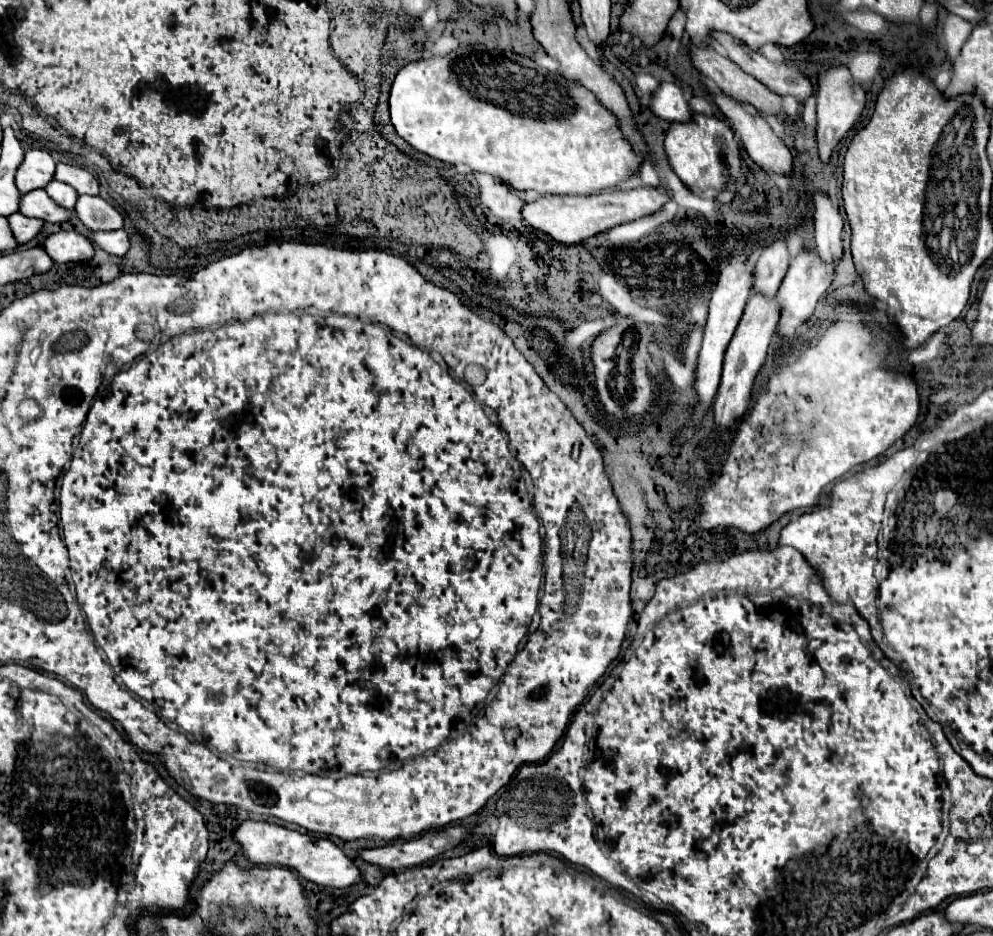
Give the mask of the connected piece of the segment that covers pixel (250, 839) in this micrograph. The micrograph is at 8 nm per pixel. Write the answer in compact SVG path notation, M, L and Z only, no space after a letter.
M246 820L234 832L234 838L240 842L244 854L248 856L248 860L252 864L284 866L284 868L298 872L302 878L306 878L314 884L332 886L332 888L348 888L360 880L360 870L330 840L316 840L316 838L312 838L308 834L300 834L296 830L288 830L288 828L282 828L276 824L268 824L268 822L252 822L252 820Z

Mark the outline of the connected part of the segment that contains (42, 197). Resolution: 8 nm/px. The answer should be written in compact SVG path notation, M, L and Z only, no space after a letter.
M32 190L24 194L20 202L20 212L50 224L62 224L74 216L74 210L60 208L60 204L56 204L50 196L46 196L44 190Z

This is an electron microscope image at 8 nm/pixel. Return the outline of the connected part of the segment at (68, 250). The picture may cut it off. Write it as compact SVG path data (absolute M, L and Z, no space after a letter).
M64 230L48 236L44 242L44 250L56 264L88 262L94 256L94 244L88 236Z

